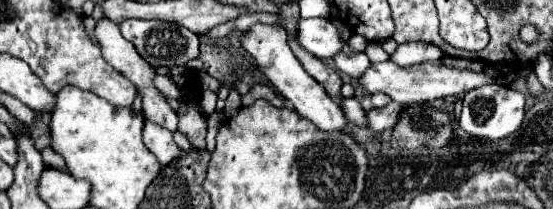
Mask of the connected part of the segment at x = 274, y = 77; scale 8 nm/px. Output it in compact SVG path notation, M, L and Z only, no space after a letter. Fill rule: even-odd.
M253 24L241 38L241 46L255 58L257 68L263 72L263 76L269 80L269 84L285 98L289 100L297 112L317 124L321 130L343 130L347 118L343 116L343 110L325 94L321 84L309 76L301 62L293 56L291 48L287 46L287 32L281 26L265 26L265 24Z

